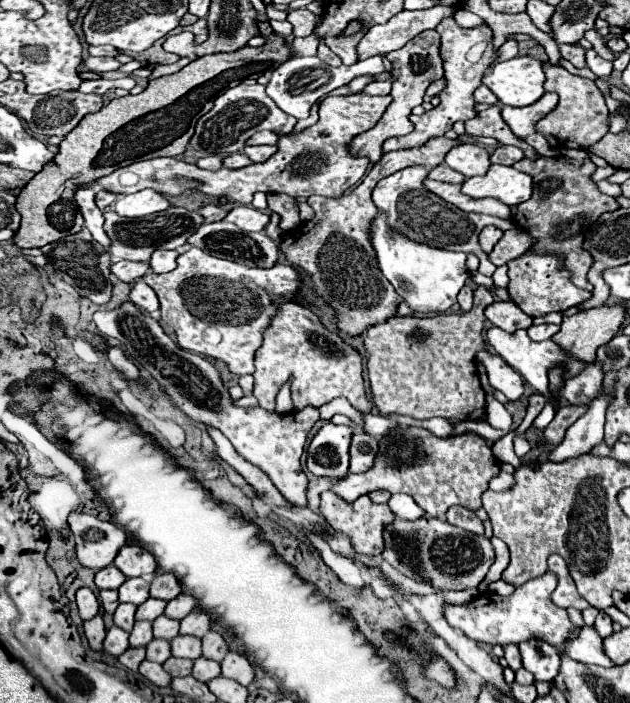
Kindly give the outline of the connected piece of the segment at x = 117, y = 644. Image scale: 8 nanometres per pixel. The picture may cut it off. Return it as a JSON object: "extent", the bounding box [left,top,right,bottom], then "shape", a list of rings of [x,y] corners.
{"extent":[104,627,128,657],"shape":[[[112,627],[108,633],[106,633],[106,639],[104,639],[104,651],[108,655],[114,655],[118,657],[122,651],[128,649],[128,633],[122,631],[120,627]]]}

